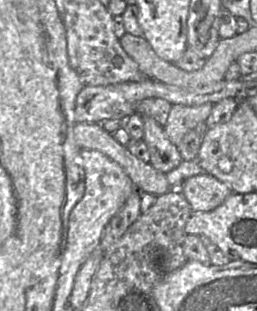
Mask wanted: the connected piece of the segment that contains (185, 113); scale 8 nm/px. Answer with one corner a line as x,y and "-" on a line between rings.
205,103
199,106
173,104
164,132
168,139
176,146
183,137
199,124
206,123
213,104

